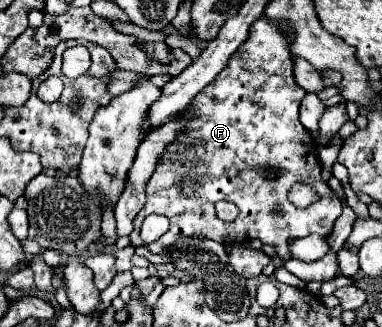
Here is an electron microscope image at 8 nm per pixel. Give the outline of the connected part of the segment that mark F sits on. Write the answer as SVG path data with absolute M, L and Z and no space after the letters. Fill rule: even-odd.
M260 19L256 25L252 25L252 33L244 45L230 57L228 65L216 75L216 79L206 85L192 101L192 105L198 111L198 119L194 125L190 125L178 139L174 139L166 153L162 155L154 175L150 177L146 185L146 205L144 209L136 215L134 219L134 231L130 233L130 241L134 247L144 245L140 239L140 227L142 221L152 215L164 215L170 221L170 229L166 235L162 235L158 241L148 247L154 254L166 255L171 250L166 249L168 245L176 245L178 239L184 237L202 237L202 239L212 239L222 245L232 245L232 243L246 243L250 239L260 239L264 245L272 245L278 253L280 259L290 259L288 251L288 239L292 237L306 237L310 233L318 233L328 237L332 233L334 221L342 213L342 203L332 189L322 183L320 177L320 161L318 161L318 143L312 139L312 135L300 125L298 121L298 107L300 101L304 99L306 91L298 87L294 79L294 57L290 53L290 45L294 35L290 31L284 33L284 29L272 21L272 19ZM268 169L274 171L276 175L270 177ZM296 183L308 183L312 189L318 193L318 201L308 205L306 209L298 209L288 201L288 191ZM216 201L232 201L238 205L240 215L232 221L220 221L214 213L214 203ZM274 207L280 207L282 213L274 213Z

